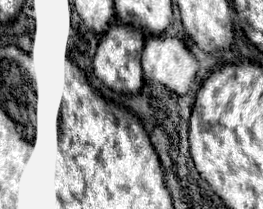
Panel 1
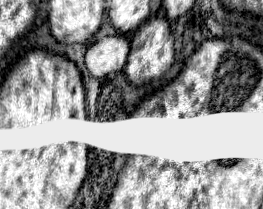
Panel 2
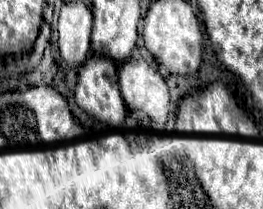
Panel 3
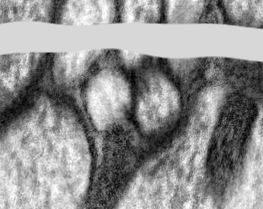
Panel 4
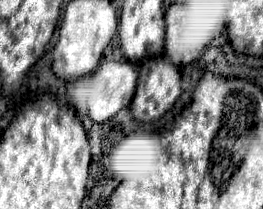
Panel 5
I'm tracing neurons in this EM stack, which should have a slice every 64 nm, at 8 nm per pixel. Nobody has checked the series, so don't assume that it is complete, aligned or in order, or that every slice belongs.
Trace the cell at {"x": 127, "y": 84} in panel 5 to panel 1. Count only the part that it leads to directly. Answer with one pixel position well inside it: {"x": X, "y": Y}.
{"x": 166, "y": 61}

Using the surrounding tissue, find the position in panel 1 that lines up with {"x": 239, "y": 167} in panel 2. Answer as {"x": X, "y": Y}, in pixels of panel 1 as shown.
{"x": 14, "y": 149}

